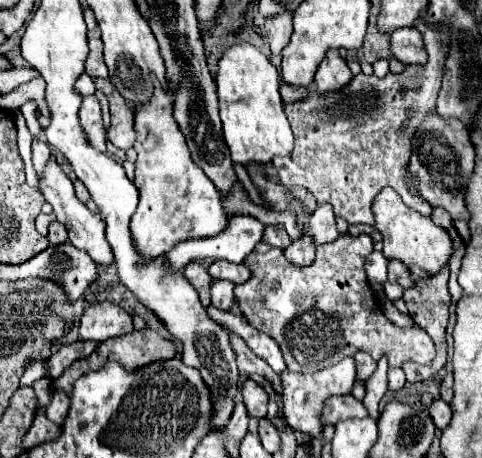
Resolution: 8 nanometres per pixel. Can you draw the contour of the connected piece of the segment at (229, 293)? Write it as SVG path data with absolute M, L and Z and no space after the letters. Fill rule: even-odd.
M225 280L213 282L213 286L211 286L213 306L217 306L217 308L221 308L221 310L231 310L231 306L235 304L233 288L235 288L233 282L225 282Z

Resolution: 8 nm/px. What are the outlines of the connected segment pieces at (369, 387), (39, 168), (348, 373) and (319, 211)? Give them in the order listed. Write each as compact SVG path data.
M381 358L381 360L377 362L377 370L365 380L365 398L363 398L363 404L365 404L365 408L369 410L369 416L371 416L373 420L379 418L379 410L377 410L379 400L381 400L381 398L385 396L385 392L389 390L389 388L387 388L387 370L389 370L387 358Z
M35 138L33 144L31 144L31 148L33 148L33 168L35 168L37 176L41 176L41 172L45 170L45 164L49 162L49 156L51 156L49 146L45 142L41 142L41 140Z
M343 358L339 364L335 364L331 368L323 368L315 374L295 374L295 372L285 370L283 374L279 374L279 378L281 378L281 386L283 386L281 398L283 398L283 416L285 416L287 424L293 430L307 432L307 434L313 434L315 438L321 438L321 434L323 434L321 408L329 396L351 394L351 388L355 382L355 362L353 362L353 358Z
M330 204L319 205L309 218L308 234L316 246L336 240L341 233L337 230L335 216Z

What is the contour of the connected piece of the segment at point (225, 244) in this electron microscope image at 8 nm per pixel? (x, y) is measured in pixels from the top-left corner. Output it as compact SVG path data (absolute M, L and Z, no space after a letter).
M231 216L229 226L219 236L181 242L167 254L167 260L173 264L173 270L183 270L187 266L187 262L191 262L195 258L213 258L213 260L225 258L229 262L243 262L251 254L251 250L257 246L257 242L261 242L263 232L265 232L265 224L261 224L257 218L253 218L253 216Z

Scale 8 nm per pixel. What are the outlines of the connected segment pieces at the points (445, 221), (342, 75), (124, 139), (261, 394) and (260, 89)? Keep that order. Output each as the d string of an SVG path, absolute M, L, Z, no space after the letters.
M433 208L433 216L431 216L431 220L433 220L437 226L445 226L445 228L453 226L453 220L451 220L449 212L445 212L443 208Z
M329 50L315 74L315 88L321 94L339 92L345 84L349 84L351 78L353 78L353 74L351 74L347 62L339 56L337 50Z
M93 78L97 90L101 90L109 100L111 110L111 126L109 126L109 140L117 148L131 148L135 142L135 130L133 130L133 110L127 106L125 98L113 88L109 78Z
M247 380L243 384L243 400L245 400L245 406L249 410L249 416L253 416L253 418L265 418L267 416L269 394L261 382Z
M247 42L231 46L219 60L215 82L223 138L235 164L267 164L275 156L289 156L293 152L293 134L279 94L279 72L265 54Z

